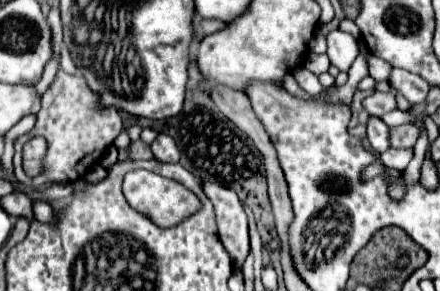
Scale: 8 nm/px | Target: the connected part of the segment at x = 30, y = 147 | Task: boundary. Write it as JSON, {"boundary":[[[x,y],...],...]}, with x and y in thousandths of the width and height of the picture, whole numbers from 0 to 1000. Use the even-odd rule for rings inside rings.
{"boundary":[[[95,467],[68,474],[55,495],[55,591],[59,598],[68,598],[68,605],[95,598],[95,584],[100,584],[100,543],[109,529],[105,509],[109,509],[109,488]]]}

